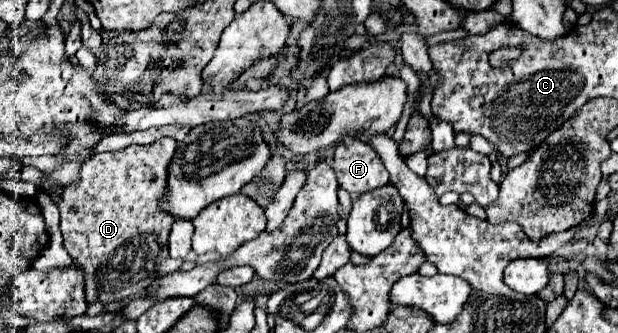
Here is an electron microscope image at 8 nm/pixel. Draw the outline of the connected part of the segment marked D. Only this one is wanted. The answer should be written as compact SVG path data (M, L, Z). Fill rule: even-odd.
M160 138L150 146L130 144L116 152L94 154L82 164L80 182L64 188L56 200L64 248L84 272L88 304L136 298L156 280L158 264L168 258L168 236L174 224L170 214L160 212L166 168L174 150L174 138Z

